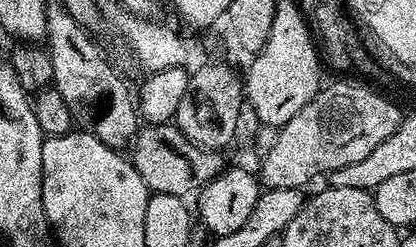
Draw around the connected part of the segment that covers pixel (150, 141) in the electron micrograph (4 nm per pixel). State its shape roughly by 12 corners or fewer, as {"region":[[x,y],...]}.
{"region":[[172,122],[141,127],[130,161],[151,193],[187,197],[224,170]]}

